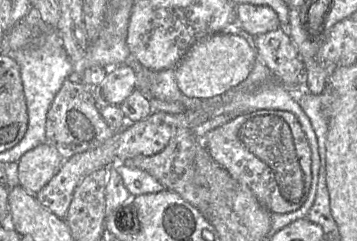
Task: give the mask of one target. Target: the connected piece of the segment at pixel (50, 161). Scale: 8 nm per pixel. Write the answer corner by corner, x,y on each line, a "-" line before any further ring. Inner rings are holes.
47,142
29,150
17,162
20,185
36,195
58,173
64,161

